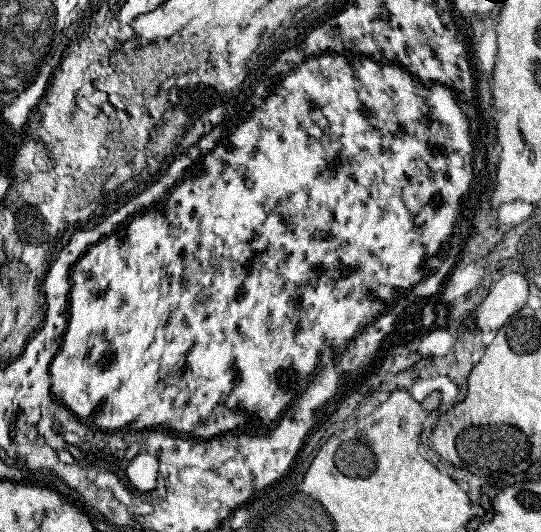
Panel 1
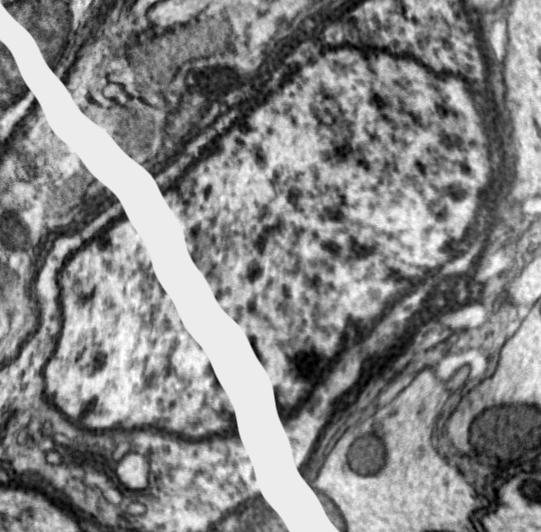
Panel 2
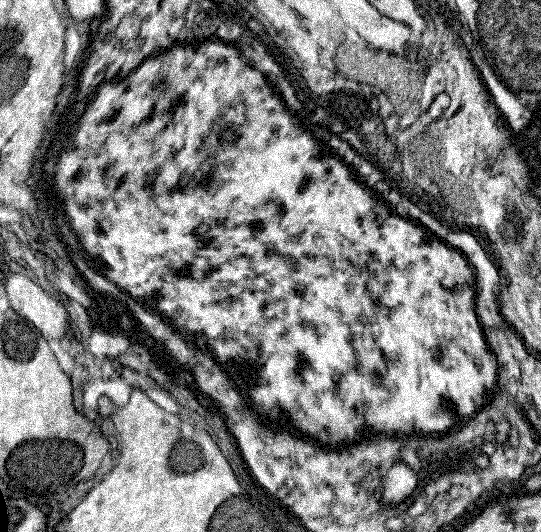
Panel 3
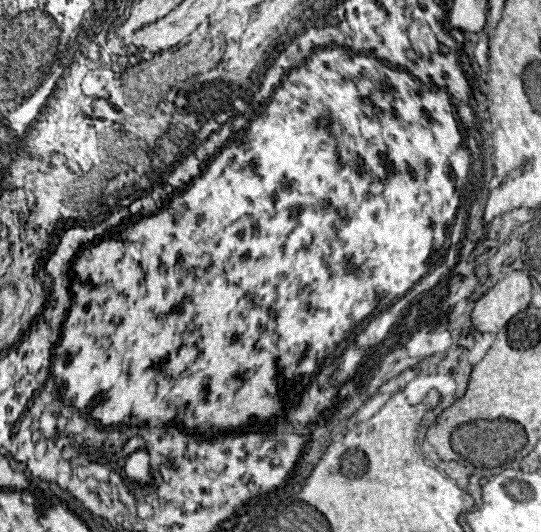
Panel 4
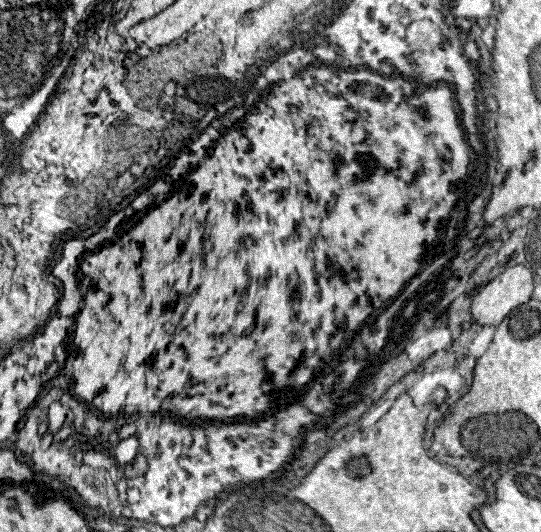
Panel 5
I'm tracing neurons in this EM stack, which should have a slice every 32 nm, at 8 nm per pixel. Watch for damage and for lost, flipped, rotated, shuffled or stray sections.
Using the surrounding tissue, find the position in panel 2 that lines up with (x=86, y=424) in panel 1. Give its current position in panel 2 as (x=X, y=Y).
(x=76, y=425)

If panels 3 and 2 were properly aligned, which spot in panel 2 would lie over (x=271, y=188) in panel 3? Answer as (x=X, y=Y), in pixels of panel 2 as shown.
(x=286, y=156)

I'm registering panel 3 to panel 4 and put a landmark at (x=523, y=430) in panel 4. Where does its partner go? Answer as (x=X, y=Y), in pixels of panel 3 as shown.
(x=10, y=456)

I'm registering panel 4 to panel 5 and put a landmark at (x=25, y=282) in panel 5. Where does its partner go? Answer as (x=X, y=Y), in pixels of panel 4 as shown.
(x=18, y=277)

